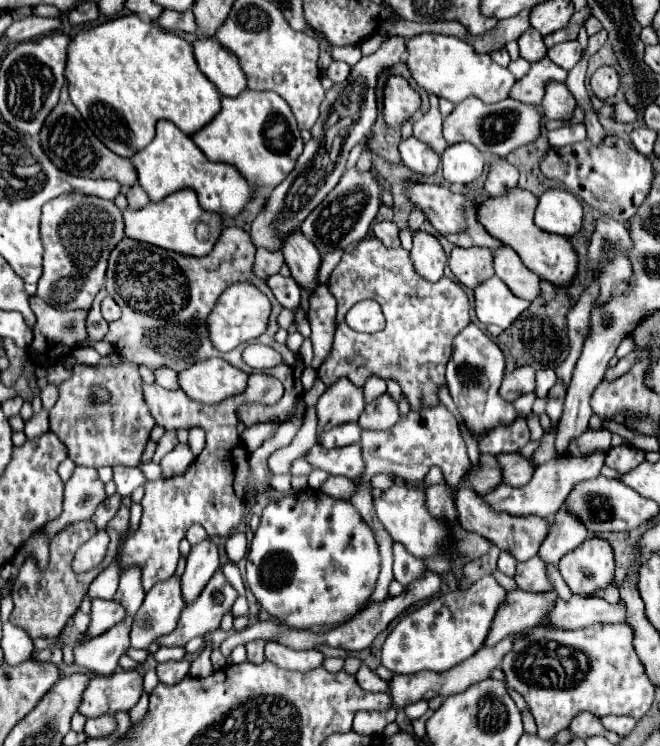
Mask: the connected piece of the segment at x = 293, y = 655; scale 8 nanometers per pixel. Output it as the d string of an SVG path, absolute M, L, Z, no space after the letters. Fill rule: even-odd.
M278 642L266 644L266 658L276 666L284 670L294 670L294 672L310 672L312 668L320 668L324 662L324 654L318 650L296 652Z

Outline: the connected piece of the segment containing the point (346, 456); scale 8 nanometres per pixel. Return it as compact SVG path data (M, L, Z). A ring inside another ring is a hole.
M316 444L304 456L314 468L324 470L328 474L342 474L346 478L356 478L364 470L364 462L360 456L360 444L350 444L348 448L324 448Z

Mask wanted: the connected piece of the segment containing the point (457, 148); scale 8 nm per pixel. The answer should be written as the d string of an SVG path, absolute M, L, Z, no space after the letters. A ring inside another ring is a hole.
M468 142L452 144L444 150L442 170L448 182L468 184L482 174L482 168L484 168L484 156L476 146Z

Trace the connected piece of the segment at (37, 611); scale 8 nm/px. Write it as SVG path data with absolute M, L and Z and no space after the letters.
M122 506L106 526L106 532L110 536L110 546L108 546L108 554L104 556L104 562L84 574L76 574L72 570L72 558L74 558L76 550L98 532L94 522L76 522L76 524L70 524L68 528L64 528L60 534L56 534L50 544L50 560L48 560L46 568L38 568L36 560L26 560L26 564L20 568L18 578L14 580L14 586L12 586L14 610L10 614L10 622L14 626L26 630L32 640L38 640L38 638L52 640L52 638L60 636L66 620L80 606L90 582L112 562L112 558L116 554L116 544L118 544L120 532L124 532L128 528L128 518L130 518L130 510L126 506Z

